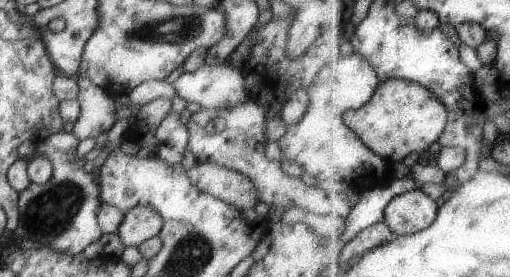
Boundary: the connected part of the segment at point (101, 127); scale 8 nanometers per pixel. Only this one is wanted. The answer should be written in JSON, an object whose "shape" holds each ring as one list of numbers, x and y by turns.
{"shape":[[78,78,78,87,80,115,70,129,80,141,97,139,118,121,115,96,93,84,89,78]]}

